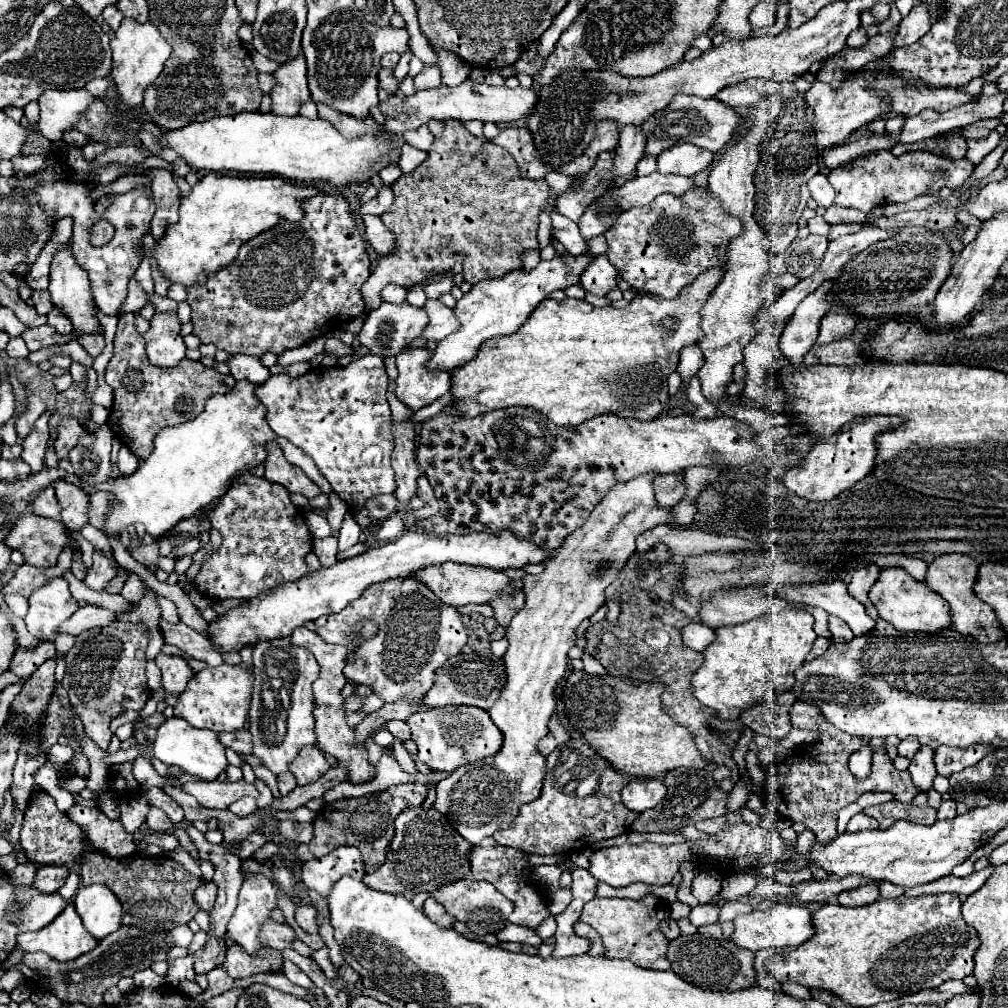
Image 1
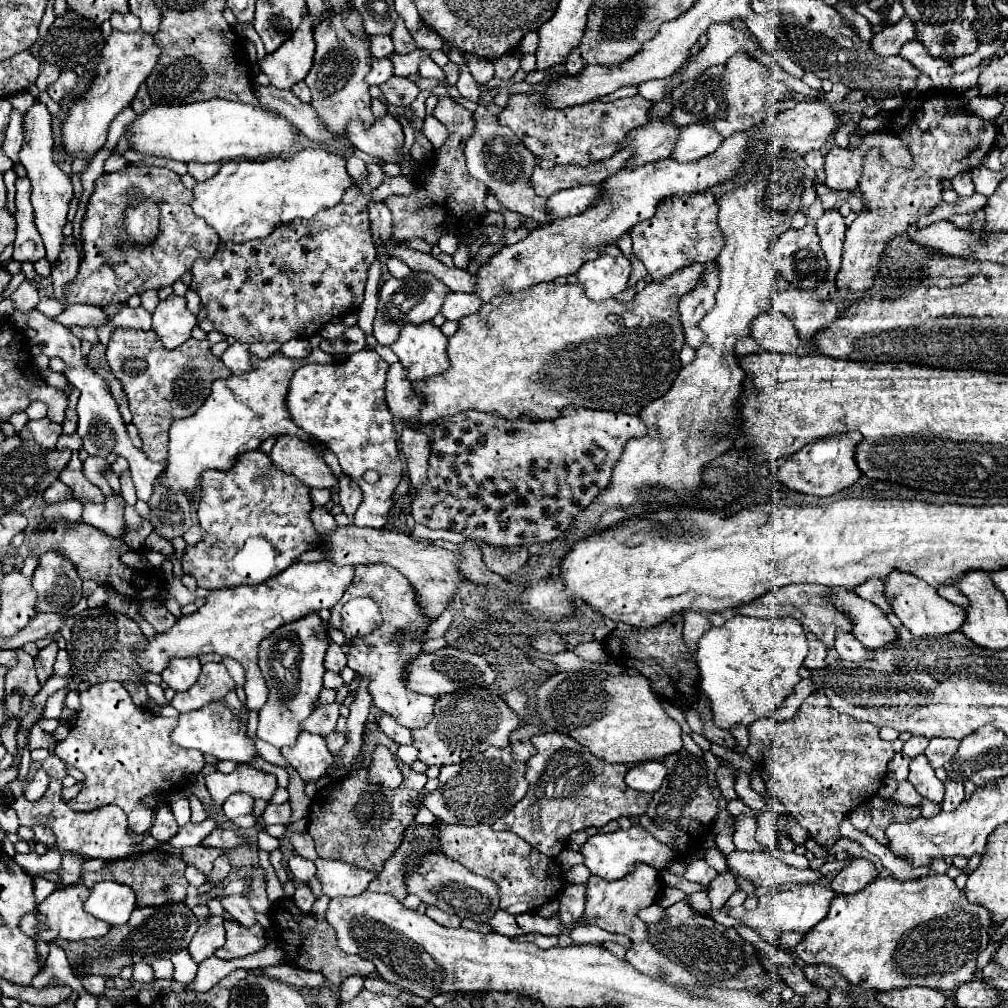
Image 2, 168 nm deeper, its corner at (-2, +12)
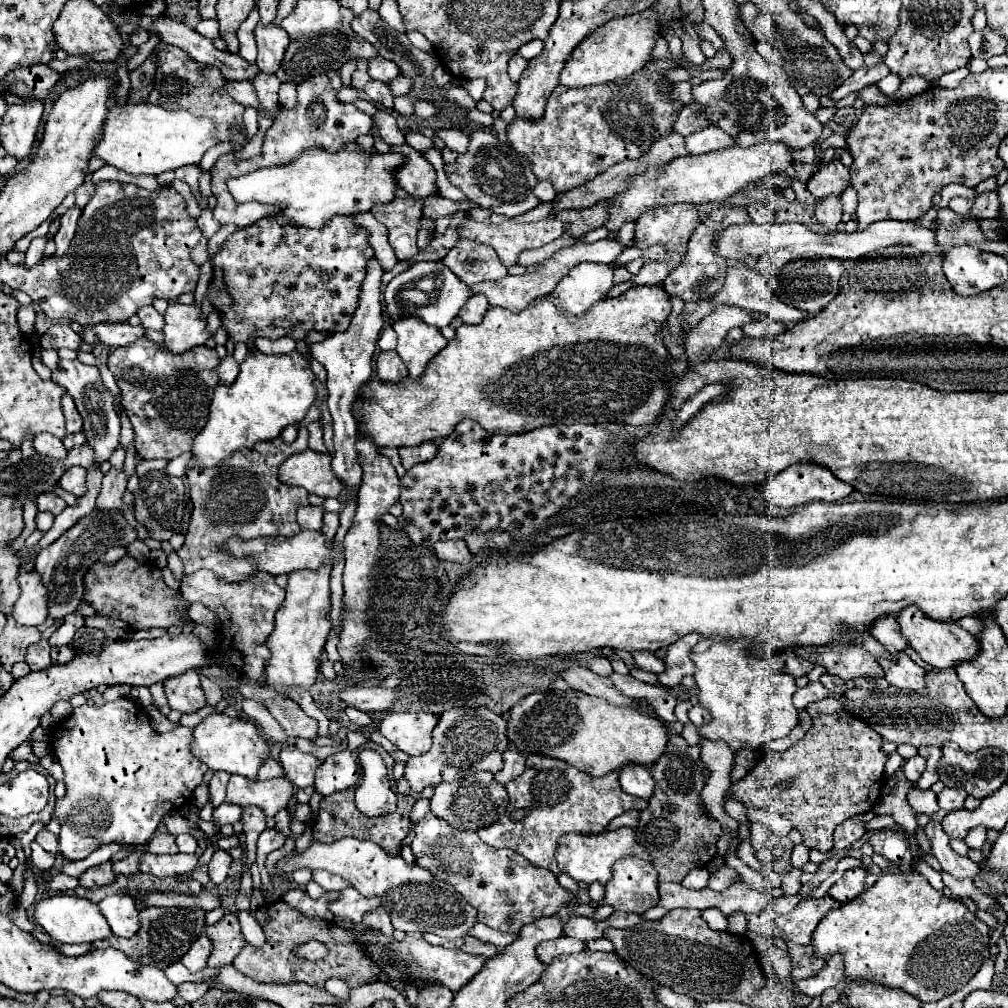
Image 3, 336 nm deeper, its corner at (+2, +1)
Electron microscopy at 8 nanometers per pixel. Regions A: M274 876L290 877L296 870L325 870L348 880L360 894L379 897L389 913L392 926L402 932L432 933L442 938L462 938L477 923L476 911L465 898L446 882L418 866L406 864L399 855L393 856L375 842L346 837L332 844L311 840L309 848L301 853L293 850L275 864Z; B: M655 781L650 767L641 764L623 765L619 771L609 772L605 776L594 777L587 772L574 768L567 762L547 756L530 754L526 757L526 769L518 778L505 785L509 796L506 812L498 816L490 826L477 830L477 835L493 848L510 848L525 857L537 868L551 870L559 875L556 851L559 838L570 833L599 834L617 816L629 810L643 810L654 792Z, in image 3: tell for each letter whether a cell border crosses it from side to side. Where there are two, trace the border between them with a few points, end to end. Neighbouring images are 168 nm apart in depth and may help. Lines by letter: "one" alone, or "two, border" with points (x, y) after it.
A: one
B: two, border (619, 771), (618, 782), (620, 786), (627, 793), (643, 797), (647, 800)

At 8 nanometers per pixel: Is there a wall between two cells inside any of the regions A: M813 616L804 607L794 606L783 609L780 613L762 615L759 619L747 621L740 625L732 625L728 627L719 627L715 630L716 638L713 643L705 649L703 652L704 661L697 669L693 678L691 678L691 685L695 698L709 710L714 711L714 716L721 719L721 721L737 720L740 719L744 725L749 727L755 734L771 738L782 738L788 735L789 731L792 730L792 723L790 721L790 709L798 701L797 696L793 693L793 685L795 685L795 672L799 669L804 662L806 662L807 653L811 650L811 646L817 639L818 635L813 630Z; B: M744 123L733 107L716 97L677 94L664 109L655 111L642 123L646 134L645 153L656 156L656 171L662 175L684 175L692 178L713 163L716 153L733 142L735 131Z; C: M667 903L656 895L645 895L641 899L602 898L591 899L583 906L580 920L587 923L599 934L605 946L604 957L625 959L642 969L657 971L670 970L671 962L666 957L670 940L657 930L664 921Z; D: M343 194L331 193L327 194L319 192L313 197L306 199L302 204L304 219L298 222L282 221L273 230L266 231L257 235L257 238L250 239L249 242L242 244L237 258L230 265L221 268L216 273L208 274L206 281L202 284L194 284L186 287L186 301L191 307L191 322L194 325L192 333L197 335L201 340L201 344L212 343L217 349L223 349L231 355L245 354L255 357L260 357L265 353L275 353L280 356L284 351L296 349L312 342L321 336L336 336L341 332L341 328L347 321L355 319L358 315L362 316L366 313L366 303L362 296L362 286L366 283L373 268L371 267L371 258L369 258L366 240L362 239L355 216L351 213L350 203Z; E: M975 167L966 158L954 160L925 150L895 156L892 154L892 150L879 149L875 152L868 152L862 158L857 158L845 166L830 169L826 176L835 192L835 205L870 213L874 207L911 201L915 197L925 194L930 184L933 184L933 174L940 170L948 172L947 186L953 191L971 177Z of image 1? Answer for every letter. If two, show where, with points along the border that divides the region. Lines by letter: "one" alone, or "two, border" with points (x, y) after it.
A: two, border (792, 690), (785, 691), (772, 699), (766, 699), (754, 704), (745, 710), (739, 718)
B: two, border (714, 154), (710, 150), (691, 142), (681, 141), (663, 149), (656, 156)
C: one
D: one
E: one

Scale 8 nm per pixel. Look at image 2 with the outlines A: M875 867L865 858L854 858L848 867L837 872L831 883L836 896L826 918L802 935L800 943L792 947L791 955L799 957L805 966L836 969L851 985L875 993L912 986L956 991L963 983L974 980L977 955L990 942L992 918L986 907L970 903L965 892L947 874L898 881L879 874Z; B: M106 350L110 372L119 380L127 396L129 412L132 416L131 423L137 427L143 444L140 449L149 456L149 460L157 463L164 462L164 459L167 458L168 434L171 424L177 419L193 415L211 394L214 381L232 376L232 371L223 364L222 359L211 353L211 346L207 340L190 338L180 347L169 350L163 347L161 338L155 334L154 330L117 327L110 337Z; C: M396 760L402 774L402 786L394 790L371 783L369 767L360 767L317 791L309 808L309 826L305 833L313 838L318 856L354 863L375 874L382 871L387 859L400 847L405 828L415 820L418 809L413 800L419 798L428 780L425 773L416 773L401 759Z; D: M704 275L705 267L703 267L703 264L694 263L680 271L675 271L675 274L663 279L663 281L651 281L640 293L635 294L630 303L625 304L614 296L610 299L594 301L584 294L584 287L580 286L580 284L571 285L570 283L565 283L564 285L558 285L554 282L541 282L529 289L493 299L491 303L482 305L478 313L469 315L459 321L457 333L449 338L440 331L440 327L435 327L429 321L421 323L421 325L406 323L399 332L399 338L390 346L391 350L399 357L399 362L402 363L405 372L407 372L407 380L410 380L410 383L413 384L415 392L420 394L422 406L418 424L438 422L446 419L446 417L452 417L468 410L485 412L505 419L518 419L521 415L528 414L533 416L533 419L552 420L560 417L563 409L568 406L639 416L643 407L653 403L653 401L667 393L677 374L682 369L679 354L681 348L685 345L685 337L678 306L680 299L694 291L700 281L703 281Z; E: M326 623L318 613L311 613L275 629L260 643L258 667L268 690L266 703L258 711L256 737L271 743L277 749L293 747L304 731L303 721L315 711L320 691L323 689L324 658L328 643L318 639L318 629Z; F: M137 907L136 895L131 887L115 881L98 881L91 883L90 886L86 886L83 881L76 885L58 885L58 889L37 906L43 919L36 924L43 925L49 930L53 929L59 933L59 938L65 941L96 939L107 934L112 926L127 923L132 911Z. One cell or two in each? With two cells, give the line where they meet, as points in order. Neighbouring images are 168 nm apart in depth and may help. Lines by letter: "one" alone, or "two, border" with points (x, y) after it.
A: two, border (880, 875), (861, 890), (836, 894)
B: one
C: one
D: two, border (448, 338), (446, 345), (447, 368), (440, 375), (434, 375), (412, 383)
E: one
F: two, border (88, 886), (88, 894), (82, 902), (82, 908), (100, 920), (104, 920), (112, 925)

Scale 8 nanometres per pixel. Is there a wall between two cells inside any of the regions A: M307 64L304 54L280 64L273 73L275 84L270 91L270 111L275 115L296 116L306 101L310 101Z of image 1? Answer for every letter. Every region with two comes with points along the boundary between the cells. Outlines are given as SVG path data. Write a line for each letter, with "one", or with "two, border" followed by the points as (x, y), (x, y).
A: one

